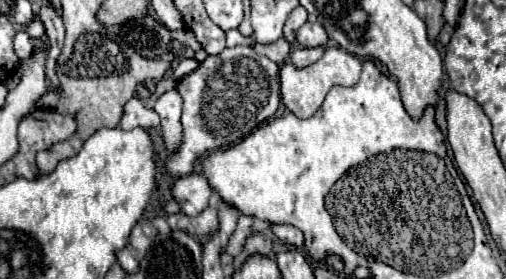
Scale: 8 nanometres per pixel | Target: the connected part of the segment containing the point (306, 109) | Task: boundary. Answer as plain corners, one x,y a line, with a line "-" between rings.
326,47
326,53
316,63
302,69
294,67
290,61
284,61
284,65
280,67
282,103
298,117
312,117
322,105
326,93
334,85
354,85
354,81
358,81
360,77
360,69
362,69
360,59
342,47

